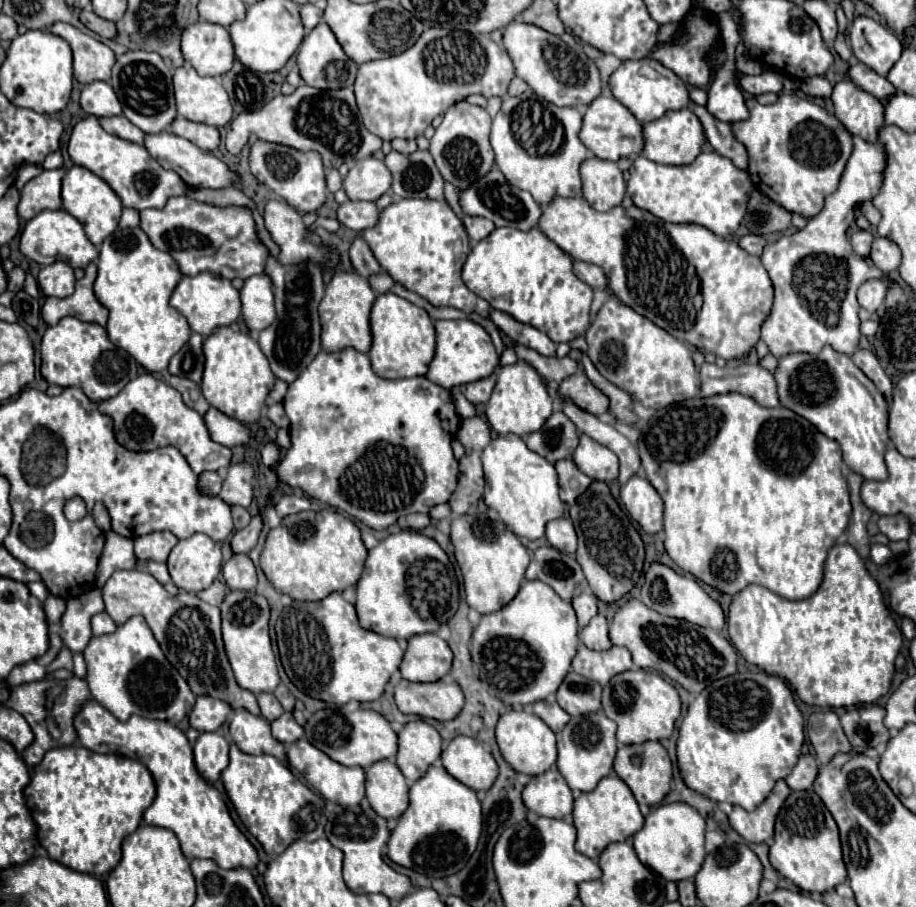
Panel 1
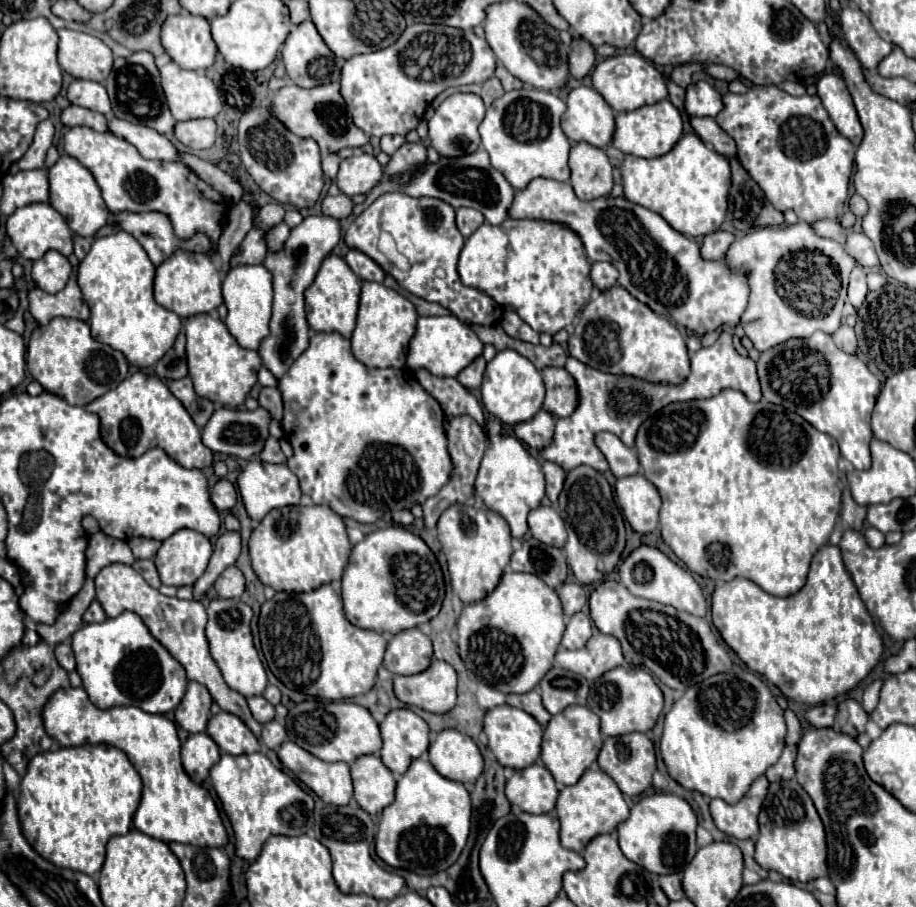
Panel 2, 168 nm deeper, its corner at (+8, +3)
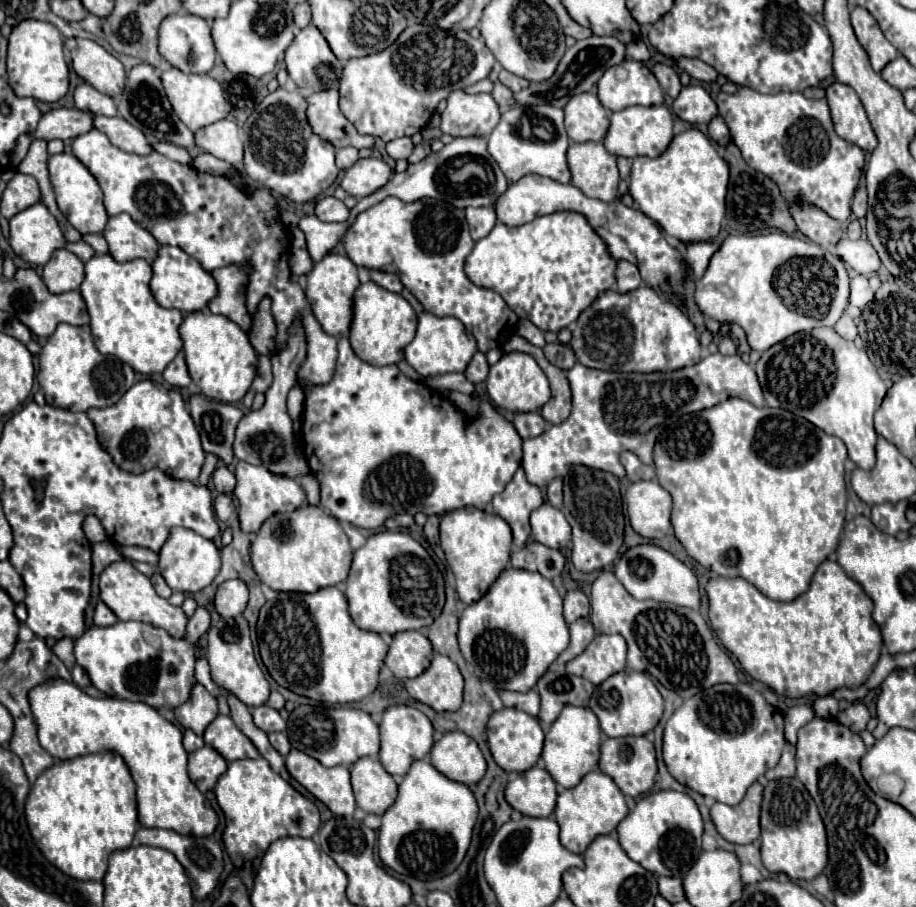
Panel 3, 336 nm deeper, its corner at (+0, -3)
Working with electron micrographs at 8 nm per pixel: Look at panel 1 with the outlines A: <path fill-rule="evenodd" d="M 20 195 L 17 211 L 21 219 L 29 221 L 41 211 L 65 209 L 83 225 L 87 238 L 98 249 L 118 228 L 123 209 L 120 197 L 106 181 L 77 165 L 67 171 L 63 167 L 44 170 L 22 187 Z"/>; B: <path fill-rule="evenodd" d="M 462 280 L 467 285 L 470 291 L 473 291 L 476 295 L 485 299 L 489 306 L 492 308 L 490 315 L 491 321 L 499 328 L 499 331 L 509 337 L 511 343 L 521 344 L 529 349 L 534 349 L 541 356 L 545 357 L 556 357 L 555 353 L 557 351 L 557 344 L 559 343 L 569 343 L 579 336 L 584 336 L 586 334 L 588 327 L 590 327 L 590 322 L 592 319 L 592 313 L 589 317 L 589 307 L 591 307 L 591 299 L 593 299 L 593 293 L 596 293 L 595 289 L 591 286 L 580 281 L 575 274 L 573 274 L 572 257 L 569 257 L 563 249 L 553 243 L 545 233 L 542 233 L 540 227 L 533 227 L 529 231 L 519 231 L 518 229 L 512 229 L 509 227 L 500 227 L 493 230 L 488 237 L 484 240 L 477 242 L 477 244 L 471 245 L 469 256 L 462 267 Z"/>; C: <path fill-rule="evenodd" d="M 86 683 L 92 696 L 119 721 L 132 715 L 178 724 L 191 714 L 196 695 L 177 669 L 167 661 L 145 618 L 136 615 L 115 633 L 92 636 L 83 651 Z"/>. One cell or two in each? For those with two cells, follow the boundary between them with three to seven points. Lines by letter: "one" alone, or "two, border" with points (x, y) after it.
A: two, border (66, 171), (62, 177), (60, 188), (62, 207)
B: two, border (492, 310), (506, 312), (521, 322), (531, 324), (543, 331), (556, 344)
C: one

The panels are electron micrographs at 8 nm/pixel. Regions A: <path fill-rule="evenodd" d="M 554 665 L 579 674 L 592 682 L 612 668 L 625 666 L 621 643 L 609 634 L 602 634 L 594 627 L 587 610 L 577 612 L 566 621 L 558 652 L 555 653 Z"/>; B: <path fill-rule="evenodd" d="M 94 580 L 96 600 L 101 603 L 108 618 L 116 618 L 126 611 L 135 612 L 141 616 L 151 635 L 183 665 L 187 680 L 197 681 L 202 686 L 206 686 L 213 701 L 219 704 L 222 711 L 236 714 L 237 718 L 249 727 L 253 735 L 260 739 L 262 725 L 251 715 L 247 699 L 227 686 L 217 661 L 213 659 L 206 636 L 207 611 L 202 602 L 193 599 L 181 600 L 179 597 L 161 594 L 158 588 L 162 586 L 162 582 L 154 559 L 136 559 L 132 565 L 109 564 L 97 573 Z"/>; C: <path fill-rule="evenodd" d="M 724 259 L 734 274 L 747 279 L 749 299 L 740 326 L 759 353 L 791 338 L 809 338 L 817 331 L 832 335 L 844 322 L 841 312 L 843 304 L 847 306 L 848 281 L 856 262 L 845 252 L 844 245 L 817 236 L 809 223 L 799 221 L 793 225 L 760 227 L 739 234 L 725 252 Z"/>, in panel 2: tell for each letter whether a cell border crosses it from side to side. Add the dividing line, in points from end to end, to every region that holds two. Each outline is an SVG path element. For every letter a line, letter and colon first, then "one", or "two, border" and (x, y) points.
A: two, border (595, 628), (591, 636), (580, 647), (576, 649), (560, 647)
B: two, border (132, 565), (151, 586), (157, 589)
C: one

